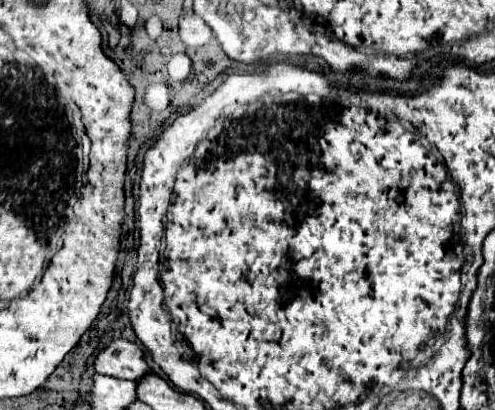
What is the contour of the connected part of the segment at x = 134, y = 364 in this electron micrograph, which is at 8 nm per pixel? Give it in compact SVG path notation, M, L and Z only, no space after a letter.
M127 339L111 341L95 357L93 369L101 375L109 375L115 379L131 379L131 381L137 381L145 373L151 373L149 365L143 359L143 351Z

